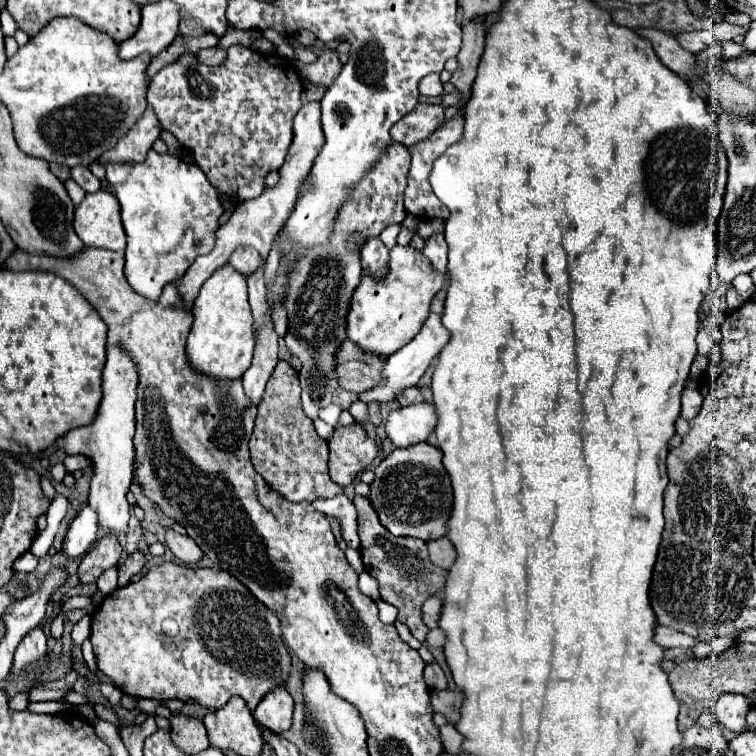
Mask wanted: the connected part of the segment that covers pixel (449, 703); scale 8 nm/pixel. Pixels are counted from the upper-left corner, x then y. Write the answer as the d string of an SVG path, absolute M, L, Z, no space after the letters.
M433 690L433 692L431 692L429 708L431 708L435 714L445 716L449 724L457 724L461 700L463 700L463 694L461 694L461 692L451 692L451 690L437 692L437 690Z

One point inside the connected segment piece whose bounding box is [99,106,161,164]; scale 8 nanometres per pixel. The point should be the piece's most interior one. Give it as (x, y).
(135, 144)

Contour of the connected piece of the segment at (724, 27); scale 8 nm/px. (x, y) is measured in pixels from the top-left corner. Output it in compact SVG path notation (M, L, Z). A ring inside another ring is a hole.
M719 22L715 24L709 32L713 42L721 42L721 40L737 40L737 36L745 34L749 28L747 26L735 26L735 24L727 24L727 22Z

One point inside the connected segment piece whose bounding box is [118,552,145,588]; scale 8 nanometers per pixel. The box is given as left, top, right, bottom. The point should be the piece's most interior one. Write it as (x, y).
(135, 562)

